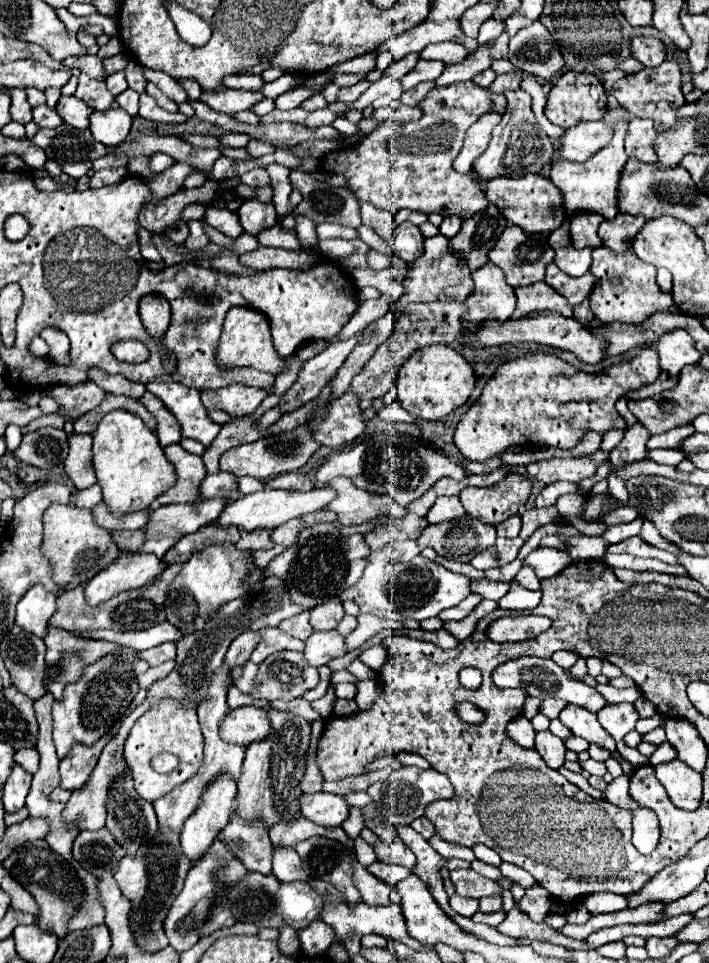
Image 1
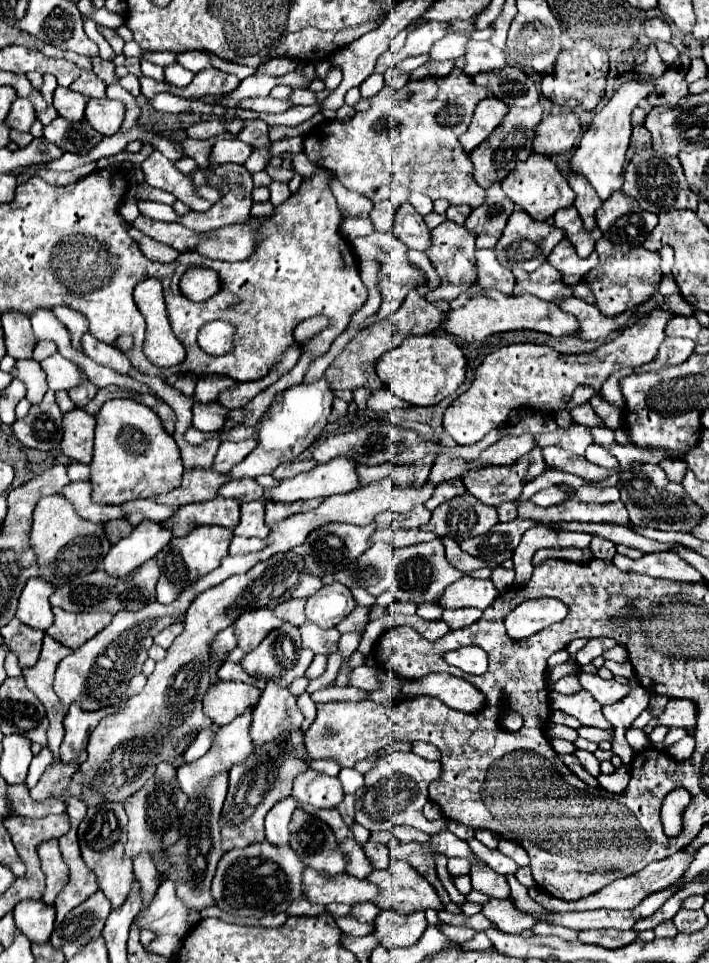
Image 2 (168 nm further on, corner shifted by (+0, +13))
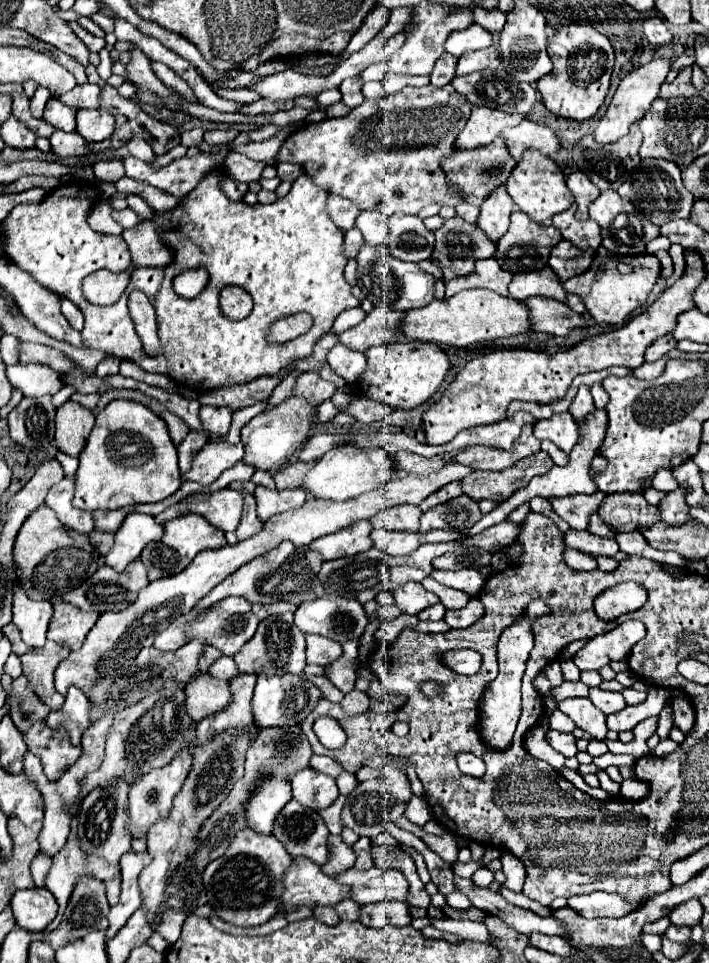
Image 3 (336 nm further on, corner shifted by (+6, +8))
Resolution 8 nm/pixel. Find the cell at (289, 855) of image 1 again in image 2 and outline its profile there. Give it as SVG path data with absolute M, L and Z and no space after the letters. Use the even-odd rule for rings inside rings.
M288 797L280 803L276 803L276 807L272 807L272 811L268 811L266 815L266 841L282 847L290 843L290 817L296 809L296 799Z

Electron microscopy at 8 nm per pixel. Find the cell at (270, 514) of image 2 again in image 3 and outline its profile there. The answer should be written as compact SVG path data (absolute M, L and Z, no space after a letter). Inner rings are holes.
M256 486L254 498L258 504L258 518L266 522L270 516L298 508L306 502L306 492L302 488L296 490L268 490L264 486Z

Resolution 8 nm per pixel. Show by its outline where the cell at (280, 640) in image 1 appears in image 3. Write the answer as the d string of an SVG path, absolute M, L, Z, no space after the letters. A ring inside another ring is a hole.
M228 596L226 600L220 600L218 604L206 608L206 612L198 612L198 616L188 612L188 614L176 618L162 634L158 634L154 646L158 650L166 652L166 650L178 650L186 642L190 642L190 640L202 640L204 644L216 646L224 654L234 656L246 644L246 640L250 640L250 636L254 636L254 632L258 628L258 622L260 620L252 614L250 602L246 598L242 598L242 596Z

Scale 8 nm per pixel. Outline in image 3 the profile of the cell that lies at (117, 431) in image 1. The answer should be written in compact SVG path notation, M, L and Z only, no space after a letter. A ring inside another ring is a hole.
M114 400L104 410L98 412L96 424L88 436L84 450L80 452L80 464L76 470L76 492L72 506L80 510L118 510L126 506L136 506L142 502L160 502L178 490L180 470L176 458L176 446L170 440L168 426L150 408L134 400Z

